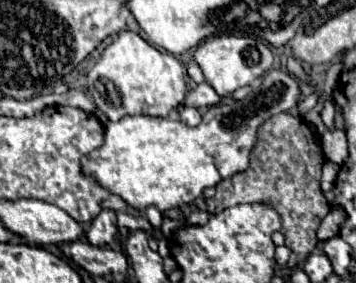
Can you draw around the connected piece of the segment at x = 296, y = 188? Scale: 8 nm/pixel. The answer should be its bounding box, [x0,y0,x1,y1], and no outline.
[206,113,330,265]

